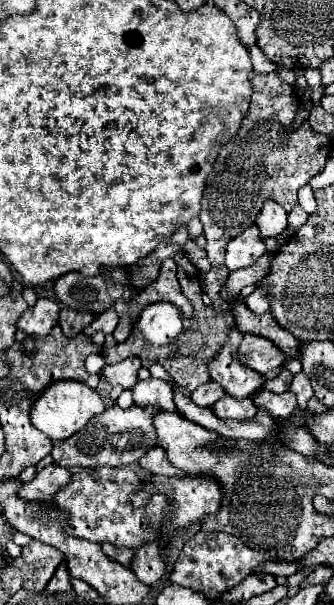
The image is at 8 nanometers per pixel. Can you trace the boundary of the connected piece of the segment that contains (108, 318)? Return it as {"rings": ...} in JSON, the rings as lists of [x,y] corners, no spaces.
{"rings":[[[108,309],[102,315],[98,315],[88,327],[84,327],[84,333],[94,335],[96,331],[102,331],[102,333],[108,335],[108,333],[112,333],[116,329],[116,325],[118,325],[118,315],[116,315],[114,309]]]}

